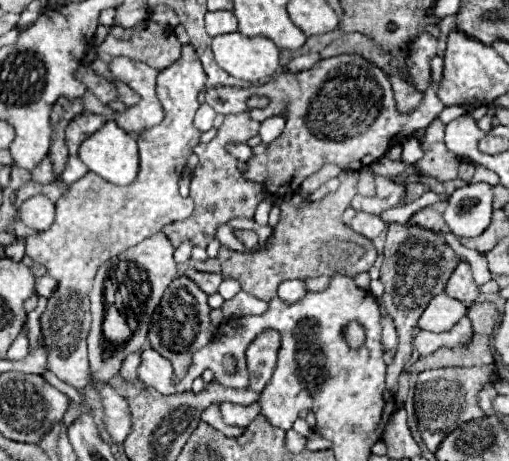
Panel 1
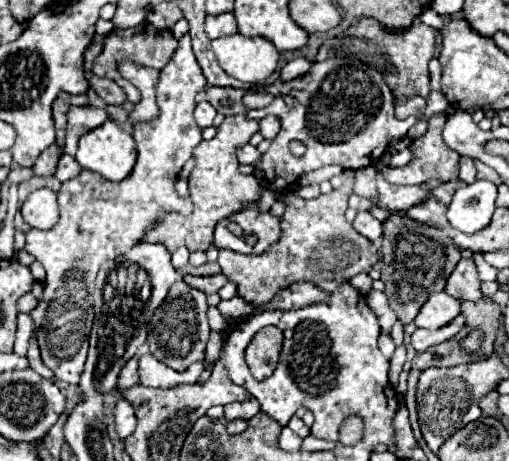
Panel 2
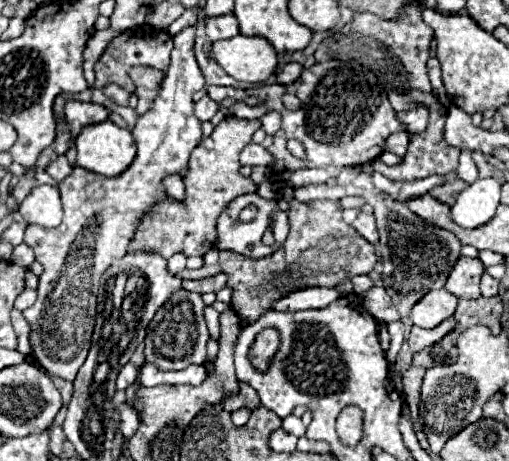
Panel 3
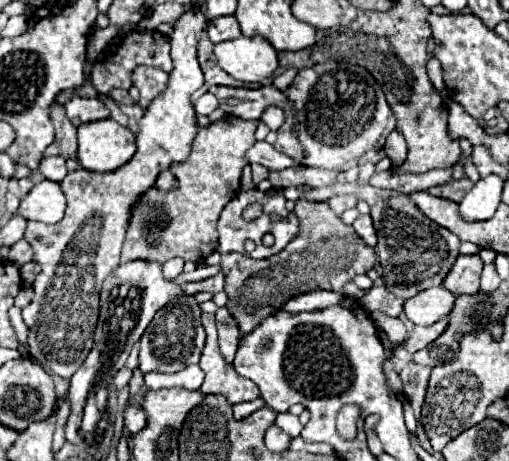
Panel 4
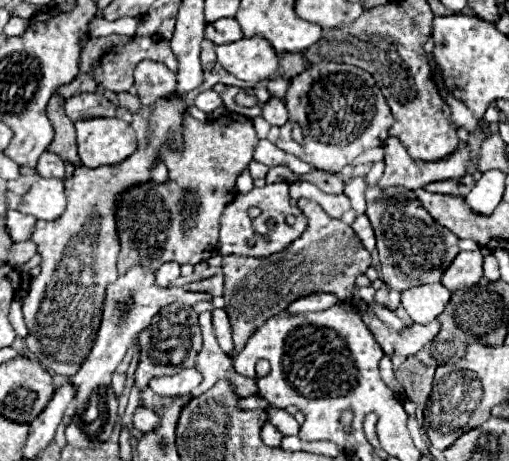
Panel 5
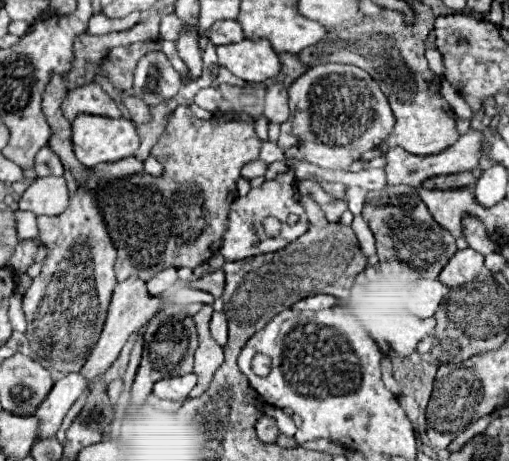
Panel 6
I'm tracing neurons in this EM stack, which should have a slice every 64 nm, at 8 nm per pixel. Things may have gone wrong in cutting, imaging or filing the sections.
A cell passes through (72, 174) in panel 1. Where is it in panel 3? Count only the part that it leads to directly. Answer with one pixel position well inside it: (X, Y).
(62, 168)

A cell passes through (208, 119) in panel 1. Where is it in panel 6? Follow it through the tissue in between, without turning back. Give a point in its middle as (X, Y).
(210, 99)

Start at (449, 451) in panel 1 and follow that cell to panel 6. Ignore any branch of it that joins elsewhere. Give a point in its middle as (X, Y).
(508, 445)

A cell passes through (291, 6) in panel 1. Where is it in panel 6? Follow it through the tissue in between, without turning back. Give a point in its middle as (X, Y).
(330, 0)

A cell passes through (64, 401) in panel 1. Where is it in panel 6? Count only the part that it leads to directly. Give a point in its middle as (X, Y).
(23, 384)

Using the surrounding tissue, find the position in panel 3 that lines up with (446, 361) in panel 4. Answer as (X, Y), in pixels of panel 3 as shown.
(446, 361)

